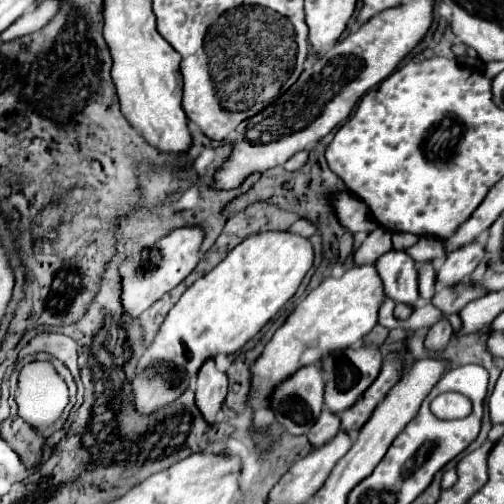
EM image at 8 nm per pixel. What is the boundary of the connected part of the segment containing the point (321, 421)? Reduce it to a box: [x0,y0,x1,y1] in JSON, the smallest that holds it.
[307,409,339,449]

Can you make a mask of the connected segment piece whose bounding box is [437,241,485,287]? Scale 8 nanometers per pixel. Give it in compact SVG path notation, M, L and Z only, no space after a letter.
M479 241L465 245L453 253L447 253L443 265L439 265L437 269L437 283L441 283L443 287L451 287L463 281L467 275L475 271L475 267L483 257L485 257L485 247Z

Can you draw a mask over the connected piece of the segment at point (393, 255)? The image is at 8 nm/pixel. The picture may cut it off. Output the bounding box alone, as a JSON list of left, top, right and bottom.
[377,251,419,307]

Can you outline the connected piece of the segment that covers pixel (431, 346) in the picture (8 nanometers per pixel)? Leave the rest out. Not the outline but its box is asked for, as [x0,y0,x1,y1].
[425,319,453,353]

